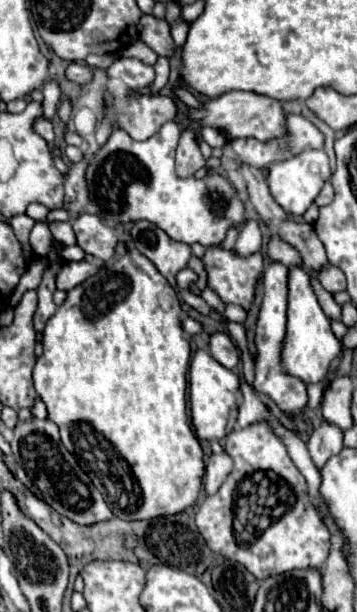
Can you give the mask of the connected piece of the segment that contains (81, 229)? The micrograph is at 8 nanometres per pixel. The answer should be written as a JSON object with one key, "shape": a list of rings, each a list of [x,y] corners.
{"shape":[[[77,216],[73,230],[77,234],[77,244],[101,262],[107,262],[115,254],[115,246],[119,242],[117,232],[103,224],[99,216]]]}

